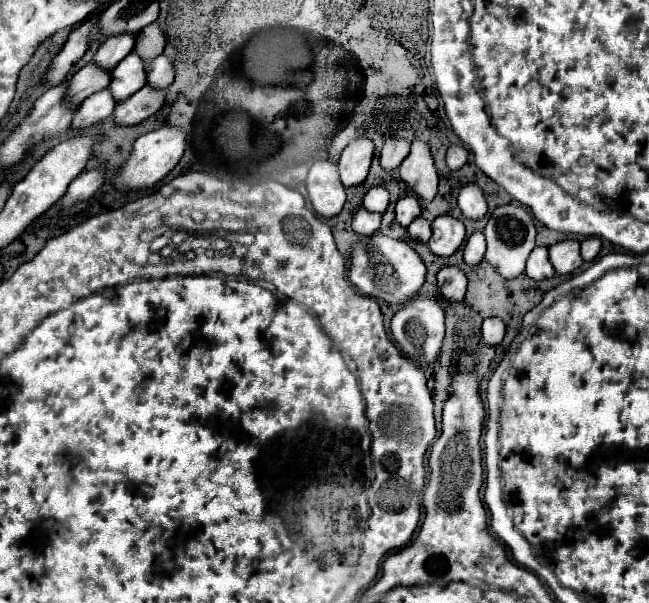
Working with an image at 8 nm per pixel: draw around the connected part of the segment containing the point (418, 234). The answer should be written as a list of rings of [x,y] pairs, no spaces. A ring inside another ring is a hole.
[[[417,217],[409,227],[407,227],[407,233],[413,241],[419,241],[419,243],[427,243],[429,237],[431,237],[431,223],[423,217]]]

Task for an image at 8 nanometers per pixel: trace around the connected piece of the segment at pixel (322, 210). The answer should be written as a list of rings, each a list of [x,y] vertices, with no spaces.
[[[327,159],[315,161],[307,175],[307,195],[321,217],[331,219],[339,215],[345,203],[345,189],[339,179],[337,165]]]

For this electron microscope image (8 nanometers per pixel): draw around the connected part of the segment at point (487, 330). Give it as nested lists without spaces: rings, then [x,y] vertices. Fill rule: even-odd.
[[[491,317],[491,319],[485,319],[483,321],[483,327],[481,327],[481,339],[485,345],[499,345],[505,337],[505,323],[497,317]]]

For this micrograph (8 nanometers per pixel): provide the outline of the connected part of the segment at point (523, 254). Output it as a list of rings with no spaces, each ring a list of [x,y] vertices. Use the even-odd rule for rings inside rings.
[[[503,205],[499,209],[493,211],[493,215],[489,217],[489,223],[483,231],[485,239],[487,239],[487,253],[485,253],[485,261],[505,279],[517,279],[519,275],[525,273],[525,261],[529,257],[529,253],[535,249],[535,225],[531,221],[531,215],[517,205]]]

